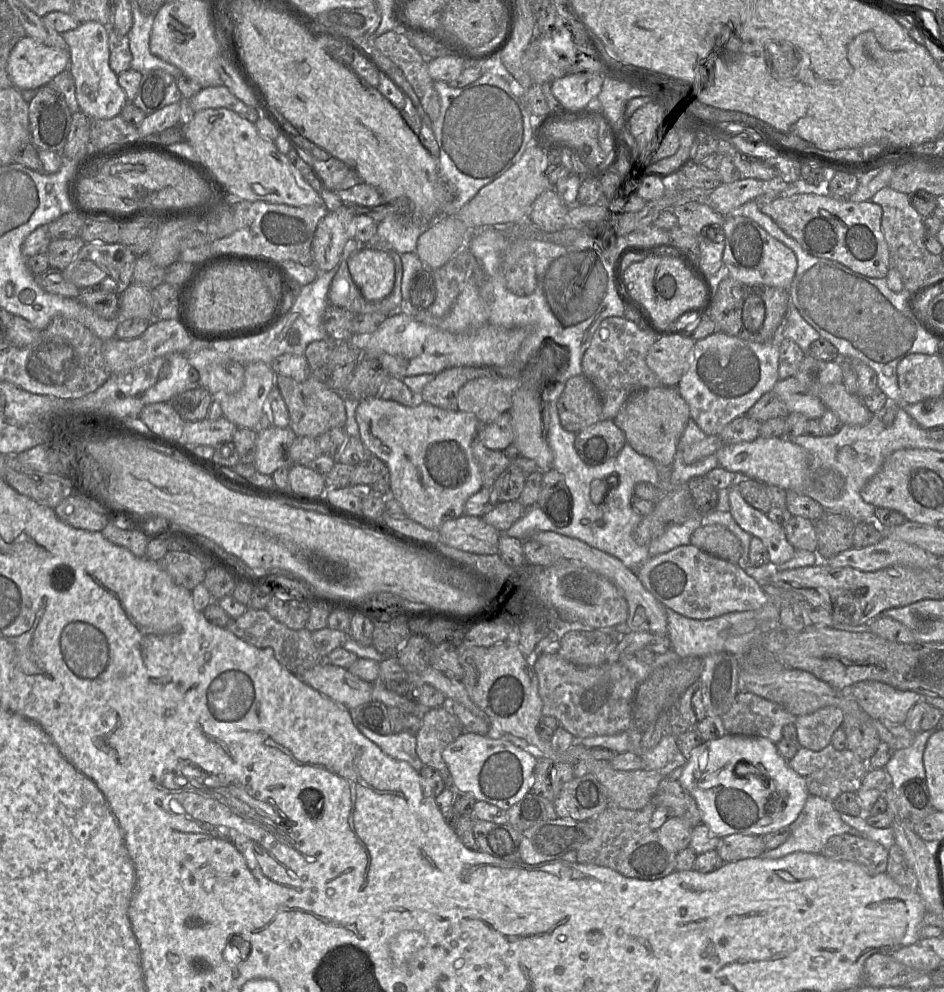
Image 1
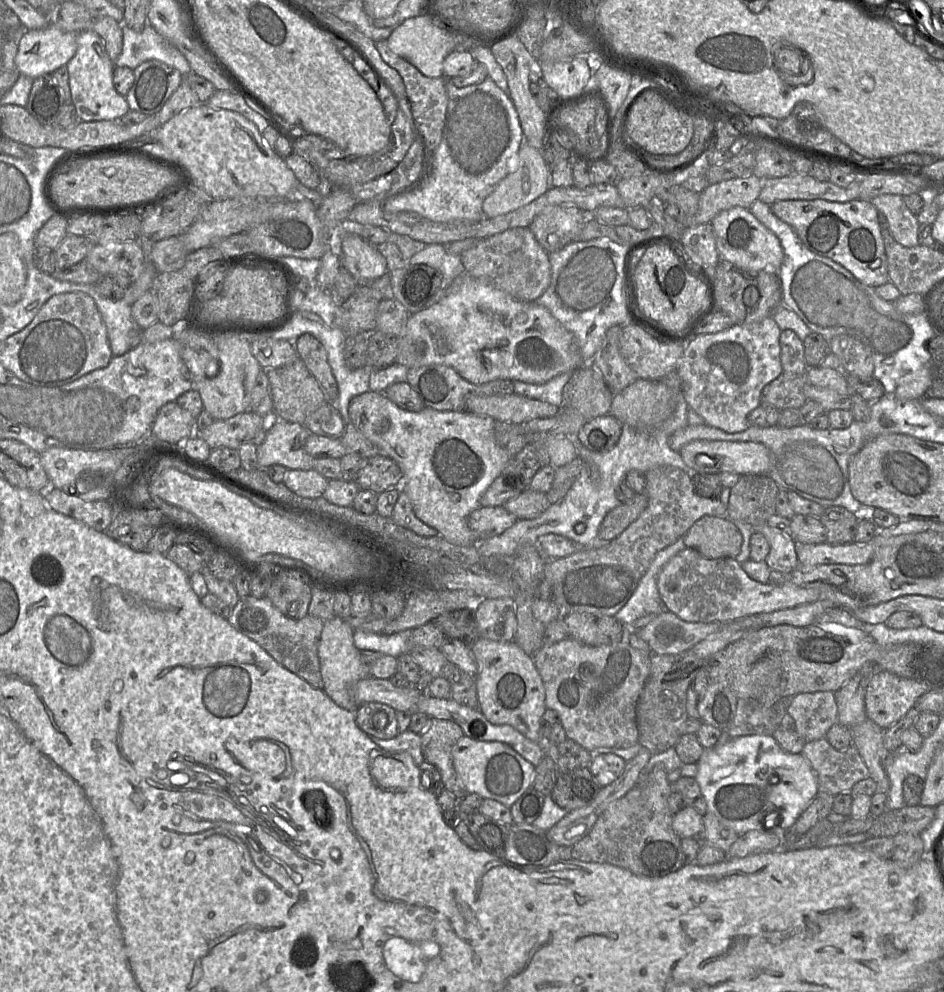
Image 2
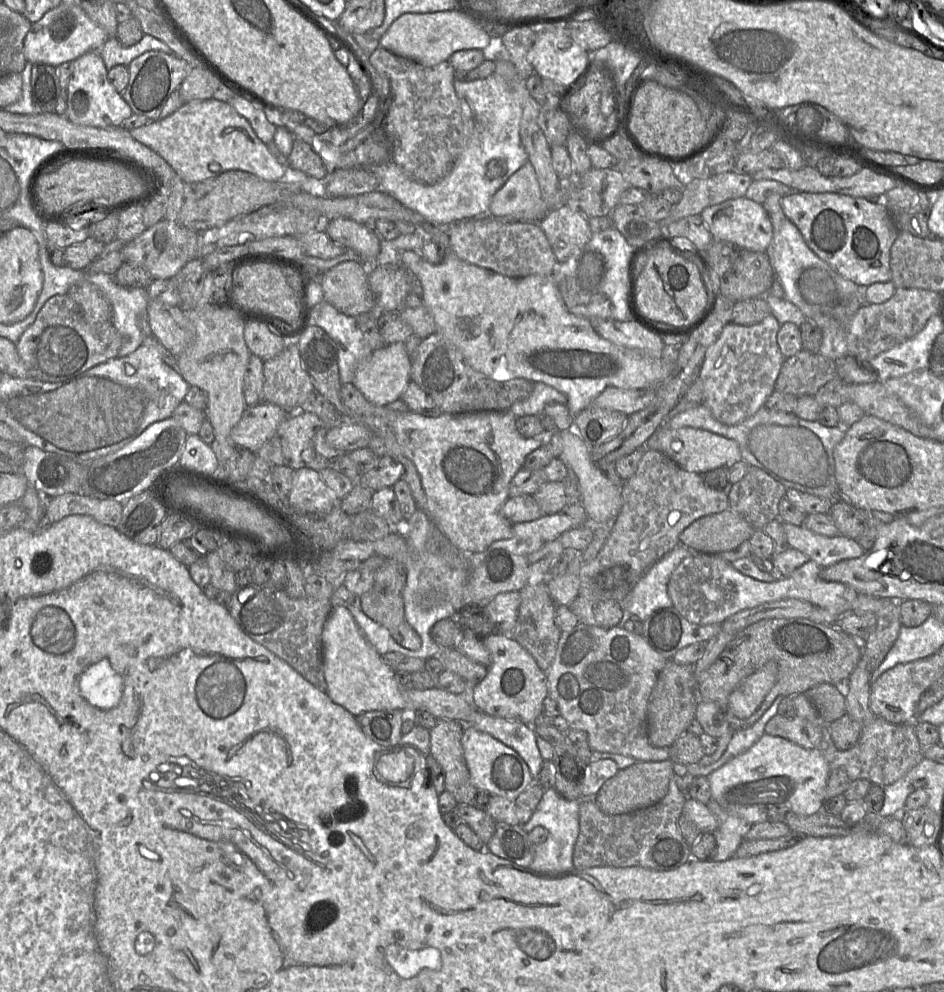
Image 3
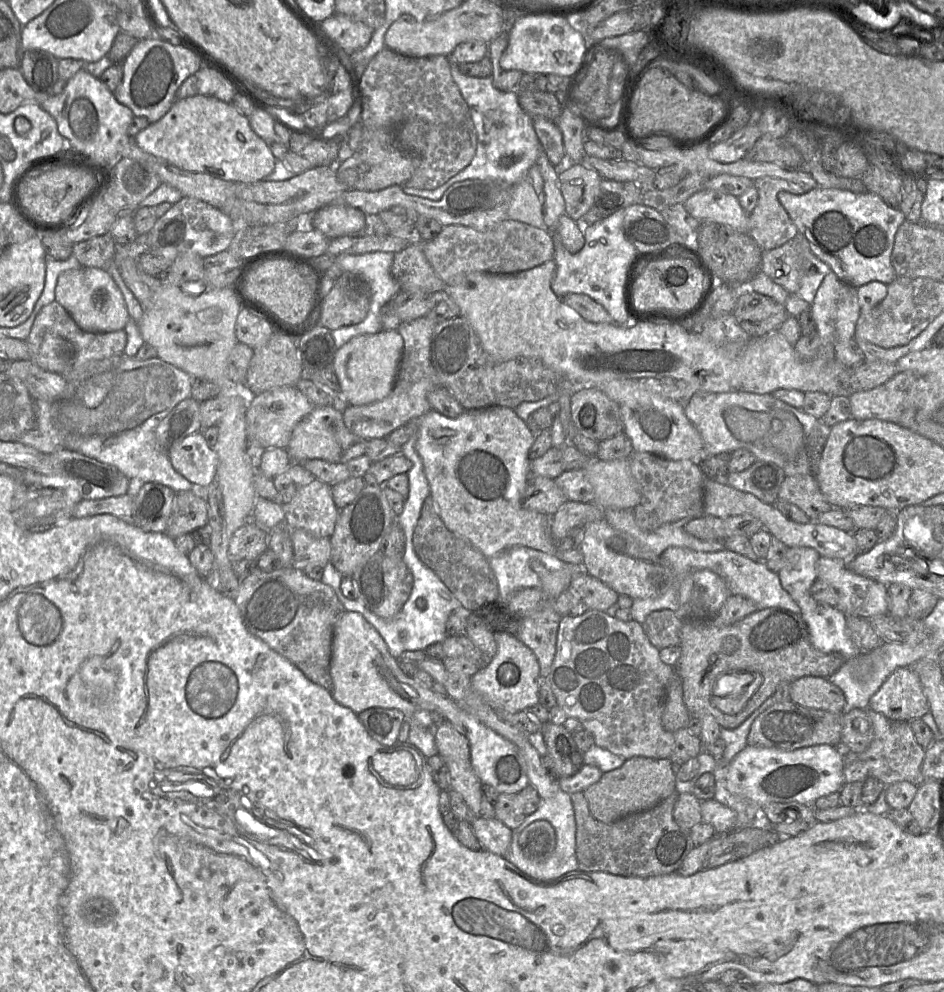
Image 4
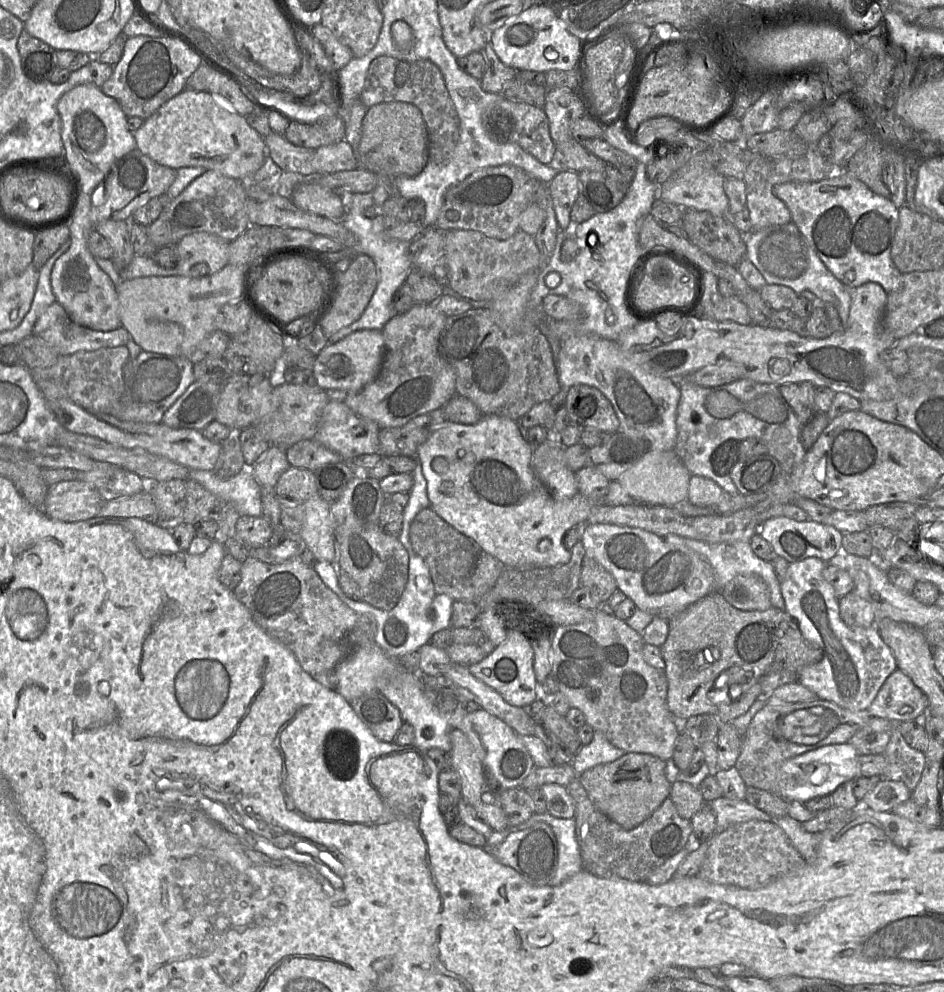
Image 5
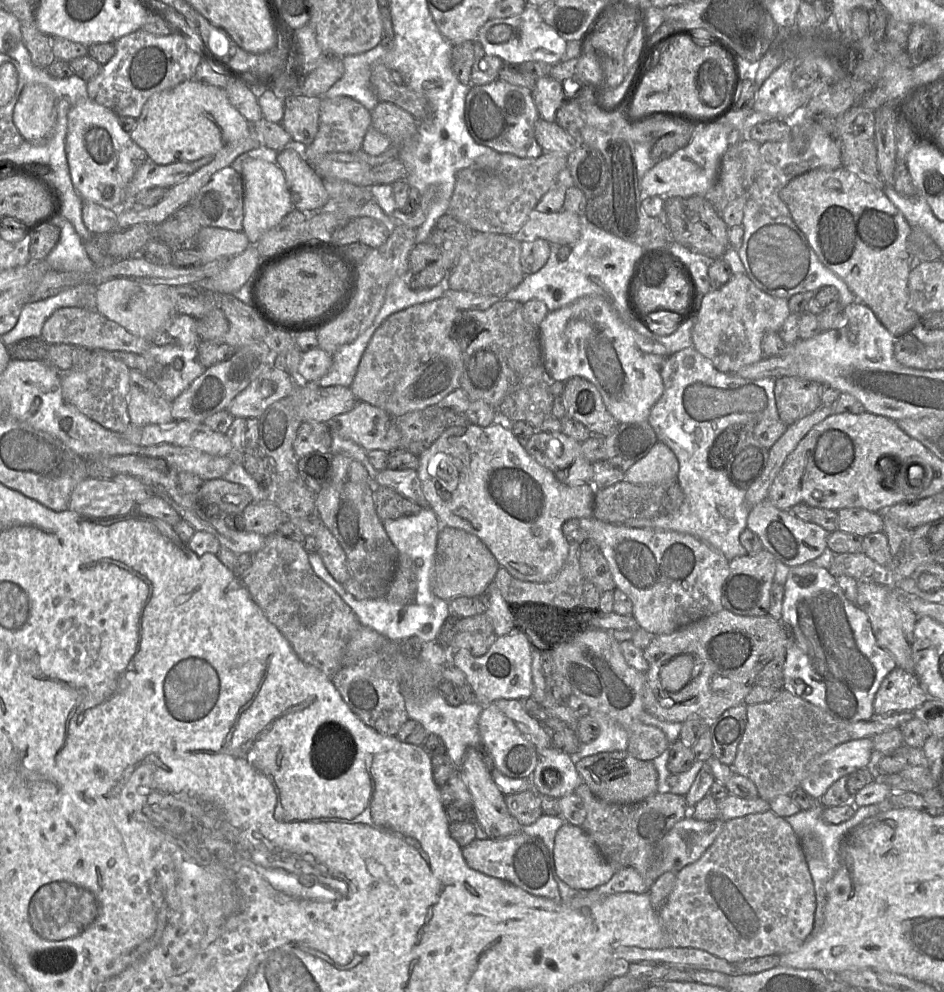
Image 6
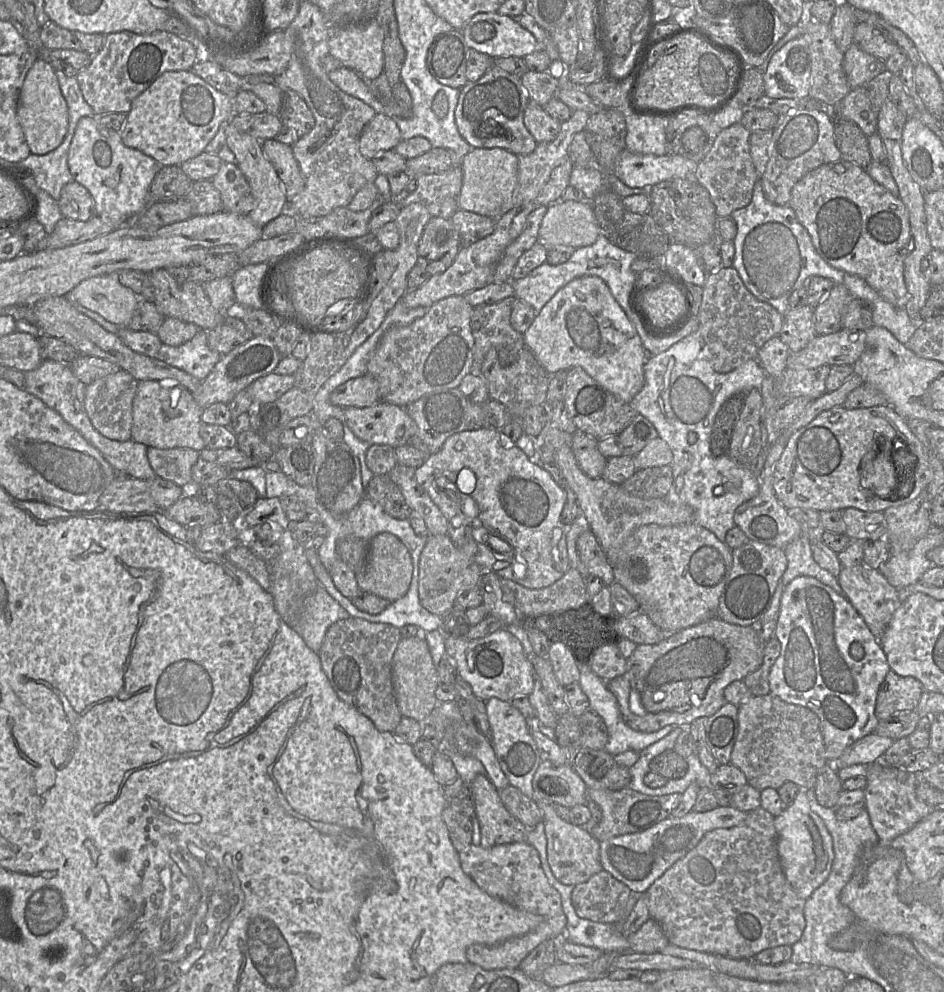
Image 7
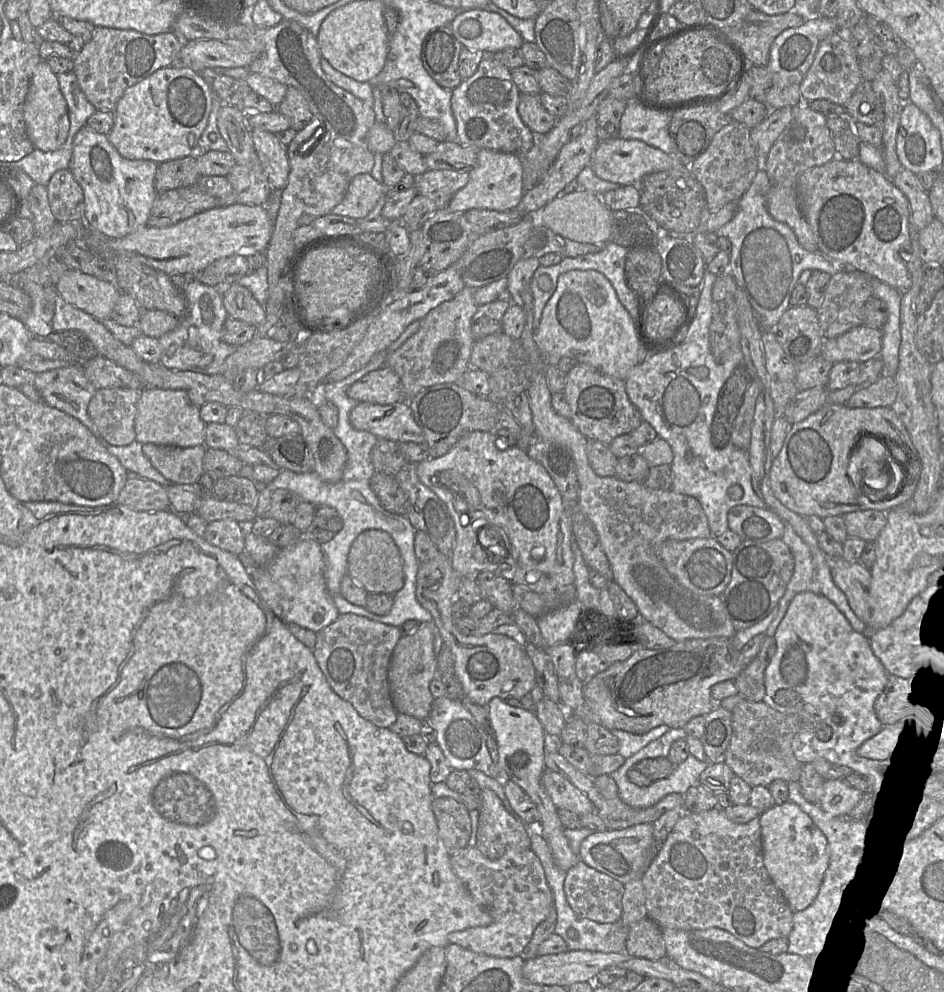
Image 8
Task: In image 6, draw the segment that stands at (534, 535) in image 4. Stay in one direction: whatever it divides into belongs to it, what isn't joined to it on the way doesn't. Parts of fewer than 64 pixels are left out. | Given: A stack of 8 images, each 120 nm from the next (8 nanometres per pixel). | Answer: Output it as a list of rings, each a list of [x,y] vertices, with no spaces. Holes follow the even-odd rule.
[[[499,418],[493,424],[481,427],[468,423],[462,426],[453,426],[445,430],[442,435],[419,456],[417,470],[421,488],[427,505],[435,512],[442,526],[463,530],[477,536],[491,551],[499,565],[505,568],[513,577],[521,581],[544,583],[554,579],[562,569],[569,552],[569,540],[562,532],[564,522],[576,518],[578,520],[593,516],[595,490],[593,484],[568,486],[557,480],[555,475],[547,468],[537,463],[520,444],[508,424]]]

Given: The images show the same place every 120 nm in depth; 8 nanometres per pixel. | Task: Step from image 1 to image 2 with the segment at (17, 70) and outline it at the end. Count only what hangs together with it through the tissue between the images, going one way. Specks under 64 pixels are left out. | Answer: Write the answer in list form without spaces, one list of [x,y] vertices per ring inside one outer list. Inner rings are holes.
[[[53,25],[28,30],[20,40],[15,64],[20,74],[33,79],[67,65],[77,51],[77,34]]]

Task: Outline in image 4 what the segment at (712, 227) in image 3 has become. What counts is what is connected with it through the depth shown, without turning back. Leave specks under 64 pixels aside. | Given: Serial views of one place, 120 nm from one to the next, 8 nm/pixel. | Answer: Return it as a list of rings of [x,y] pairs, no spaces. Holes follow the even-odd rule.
[[[701,189],[683,203],[686,211],[699,221],[713,221],[748,234],[750,216],[742,209],[738,197],[716,190]]]

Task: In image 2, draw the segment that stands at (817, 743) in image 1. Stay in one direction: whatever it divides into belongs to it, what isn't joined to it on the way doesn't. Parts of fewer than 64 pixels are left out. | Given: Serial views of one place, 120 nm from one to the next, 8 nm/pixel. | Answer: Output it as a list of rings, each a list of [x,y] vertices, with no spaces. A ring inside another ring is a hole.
[[[833,692],[797,694],[786,701],[786,712],[795,721],[795,731],[807,742],[826,737],[828,730],[838,722],[838,709]]]

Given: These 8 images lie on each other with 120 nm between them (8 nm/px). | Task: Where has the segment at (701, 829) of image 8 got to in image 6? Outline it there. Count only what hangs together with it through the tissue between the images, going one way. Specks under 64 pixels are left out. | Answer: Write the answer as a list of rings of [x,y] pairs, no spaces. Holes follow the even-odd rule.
[[[768,810],[762,813],[749,814],[734,818],[725,822],[722,831],[718,834],[713,843],[704,851],[700,858],[686,865],[677,872],[673,890],[665,903],[659,908],[658,915],[662,928],[669,937],[670,946],[704,950],[732,964],[737,964],[750,958],[768,955],[782,955],[797,950],[813,932],[815,910],[816,897],[814,884],[799,838],[796,836],[790,824],[783,817]]]

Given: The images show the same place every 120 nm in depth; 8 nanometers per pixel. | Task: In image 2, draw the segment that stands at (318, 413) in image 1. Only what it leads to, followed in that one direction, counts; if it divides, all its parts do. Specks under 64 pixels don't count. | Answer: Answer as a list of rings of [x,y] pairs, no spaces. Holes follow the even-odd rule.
[[[300,357],[282,367],[268,369],[267,376],[278,420],[304,424],[306,418],[327,401]]]

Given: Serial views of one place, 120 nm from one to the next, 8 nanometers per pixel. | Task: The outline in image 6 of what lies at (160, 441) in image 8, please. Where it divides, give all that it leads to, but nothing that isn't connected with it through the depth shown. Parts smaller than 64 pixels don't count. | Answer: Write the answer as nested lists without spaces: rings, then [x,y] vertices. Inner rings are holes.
[[[130,369],[127,403],[132,425],[165,425],[174,421],[172,403],[163,396],[152,380],[138,370]]]

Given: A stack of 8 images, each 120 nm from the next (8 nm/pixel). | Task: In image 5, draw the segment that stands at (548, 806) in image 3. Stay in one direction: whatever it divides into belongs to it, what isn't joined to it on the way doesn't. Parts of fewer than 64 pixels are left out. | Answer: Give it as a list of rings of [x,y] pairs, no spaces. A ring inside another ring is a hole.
[[[548,812],[534,813],[525,822],[509,828],[511,832],[522,831],[537,822],[549,825],[557,840],[557,868],[549,885],[560,885],[573,874],[583,869],[580,848],[576,840],[576,820],[575,818],[556,818]]]

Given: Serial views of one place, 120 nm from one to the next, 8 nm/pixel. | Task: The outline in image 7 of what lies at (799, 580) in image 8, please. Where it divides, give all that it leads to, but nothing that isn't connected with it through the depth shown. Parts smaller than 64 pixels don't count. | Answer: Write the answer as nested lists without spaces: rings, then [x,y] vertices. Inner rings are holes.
[[[800,536],[794,539],[785,546],[784,552],[787,558],[787,569],[781,578],[784,586],[796,577],[810,576],[843,595],[837,578],[827,570],[822,569],[813,559],[807,537]]]

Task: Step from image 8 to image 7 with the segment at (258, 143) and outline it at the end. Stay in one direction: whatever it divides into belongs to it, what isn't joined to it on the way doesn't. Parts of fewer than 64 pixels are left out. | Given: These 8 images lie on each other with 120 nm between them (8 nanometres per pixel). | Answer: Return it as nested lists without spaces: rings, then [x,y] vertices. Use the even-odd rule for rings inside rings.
[[[266,139],[261,141],[261,147],[283,182],[289,202],[304,188],[304,178],[293,155],[292,146],[275,139]]]

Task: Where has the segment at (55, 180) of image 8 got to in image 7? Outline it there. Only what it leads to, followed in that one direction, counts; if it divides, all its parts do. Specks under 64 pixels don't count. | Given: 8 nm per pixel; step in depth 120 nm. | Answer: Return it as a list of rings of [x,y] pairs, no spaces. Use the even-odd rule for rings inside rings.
[[[75,180],[62,188],[57,204],[63,218],[87,221],[96,216],[92,196]]]

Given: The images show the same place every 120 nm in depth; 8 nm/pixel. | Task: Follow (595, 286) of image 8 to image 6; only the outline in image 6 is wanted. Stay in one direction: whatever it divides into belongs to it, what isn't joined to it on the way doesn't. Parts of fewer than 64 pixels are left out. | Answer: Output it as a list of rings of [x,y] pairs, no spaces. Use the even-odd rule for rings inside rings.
[[[585,296],[549,311],[538,332],[550,381],[565,383],[573,377],[584,378],[597,388],[619,424],[648,421],[652,407],[664,391],[660,367],[666,357],[641,351],[628,325],[605,298]]]

